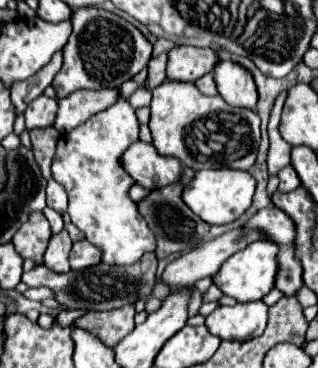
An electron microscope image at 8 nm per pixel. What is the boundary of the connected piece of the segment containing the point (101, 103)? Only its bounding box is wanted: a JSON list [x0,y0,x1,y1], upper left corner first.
[55,88,119,134]

